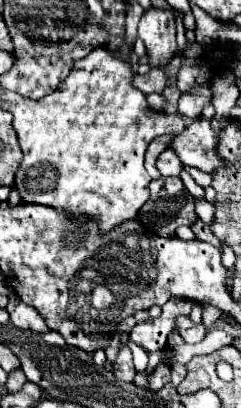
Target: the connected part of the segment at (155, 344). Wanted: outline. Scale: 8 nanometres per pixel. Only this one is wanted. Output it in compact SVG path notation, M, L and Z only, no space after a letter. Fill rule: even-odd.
M171 299L163 305L163 311L157 319L137 323L129 333L129 341L143 347L147 353L159 351L167 343L169 333L175 331L175 319L191 313L191 307L193 303L189 299Z

